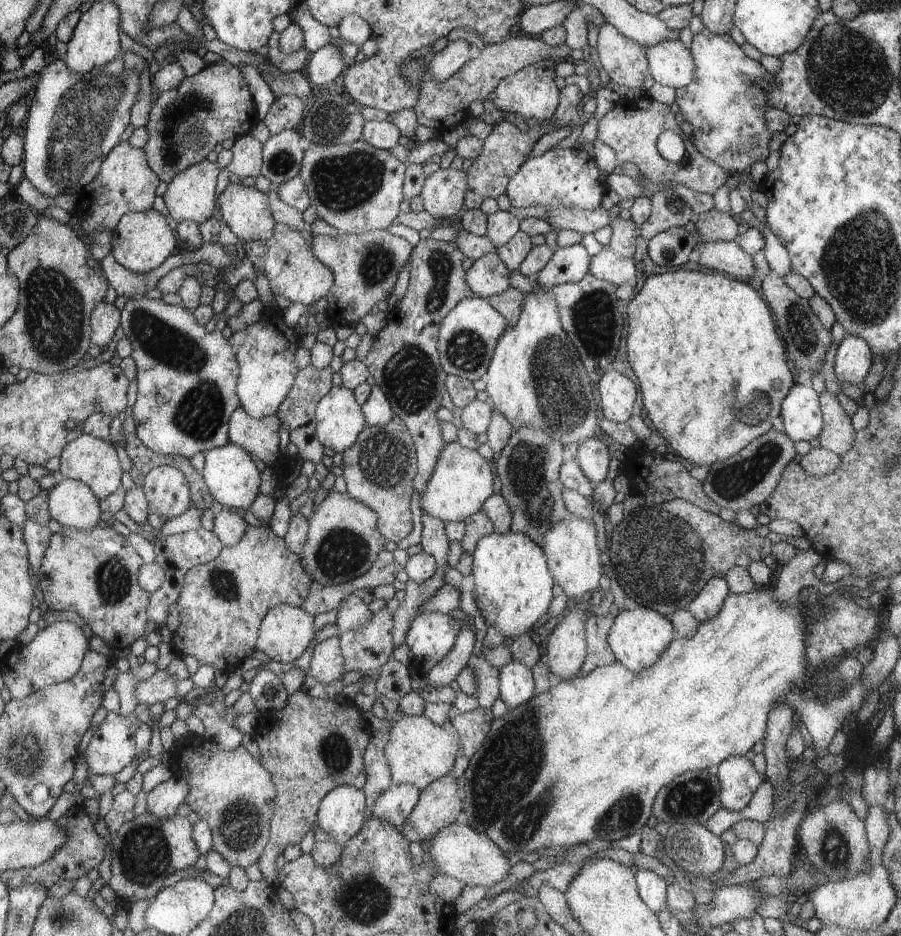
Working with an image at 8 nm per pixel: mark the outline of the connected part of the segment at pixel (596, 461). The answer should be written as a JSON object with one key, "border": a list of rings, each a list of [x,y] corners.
{"border":[[[596,438],[582,442],[575,457],[590,482],[599,484],[607,478],[611,454],[604,442]]]}

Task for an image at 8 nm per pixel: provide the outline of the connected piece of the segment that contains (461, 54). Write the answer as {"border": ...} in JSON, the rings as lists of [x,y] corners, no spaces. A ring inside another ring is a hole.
{"border":[[[466,40],[448,43],[444,50],[428,60],[426,75],[440,82],[448,80],[452,74],[456,74],[466,62],[470,61],[470,45]]]}

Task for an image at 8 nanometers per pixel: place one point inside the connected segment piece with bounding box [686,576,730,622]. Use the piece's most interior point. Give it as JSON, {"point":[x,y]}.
{"point":[707,604]}

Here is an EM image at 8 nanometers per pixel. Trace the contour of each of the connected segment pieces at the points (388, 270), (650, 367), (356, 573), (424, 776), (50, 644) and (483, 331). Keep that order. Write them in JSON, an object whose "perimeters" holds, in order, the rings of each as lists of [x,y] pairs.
{"perimeters":[[[[387,229],[358,235],[340,233],[336,238],[317,235],[313,241],[311,249],[315,256],[335,274],[335,286],[328,299],[338,308],[336,312],[340,318],[355,326],[380,300],[389,298],[400,270],[414,255],[414,249],[406,239],[390,234]]],[[[672,270],[672,272],[656,274],[646,278],[638,296],[628,301],[626,318],[628,318],[628,338],[626,338],[628,352],[626,352],[626,356],[628,356],[630,366],[638,378],[642,397],[641,404],[648,412],[648,418],[654,424],[654,428],[658,430],[664,440],[670,443],[674,453],[682,460],[696,466],[712,465],[717,461],[727,460],[772,429],[772,418],[780,415],[782,400],[788,395],[795,381],[792,372],[788,369],[786,348],[778,334],[772,312],[760,294],[745,281],[739,282],[720,272],[702,274],[702,272],[696,271]]],[[[329,491],[324,502],[307,518],[309,530],[300,557],[311,579],[324,586],[334,586],[359,579],[371,571],[386,544],[378,519],[374,509],[348,492]]],[[[402,715],[390,729],[384,756],[388,760],[393,784],[412,784],[422,792],[452,770],[454,760],[458,758],[458,750],[460,746],[456,734],[446,732],[442,726],[436,726],[426,716]]],[[[68,621],[54,622],[44,630],[39,630],[30,644],[17,647],[12,655],[10,672],[2,672],[5,687],[10,691],[12,699],[23,700],[49,685],[71,680],[79,673],[88,648],[88,640],[76,624]]],[[[476,295],[456,304],[443,320],[442,330],[439,332],[440,361],[444,372],[472,382],[483,379],[490,370],[496,344],[508,326],[506,318],[488,299]]]]}

